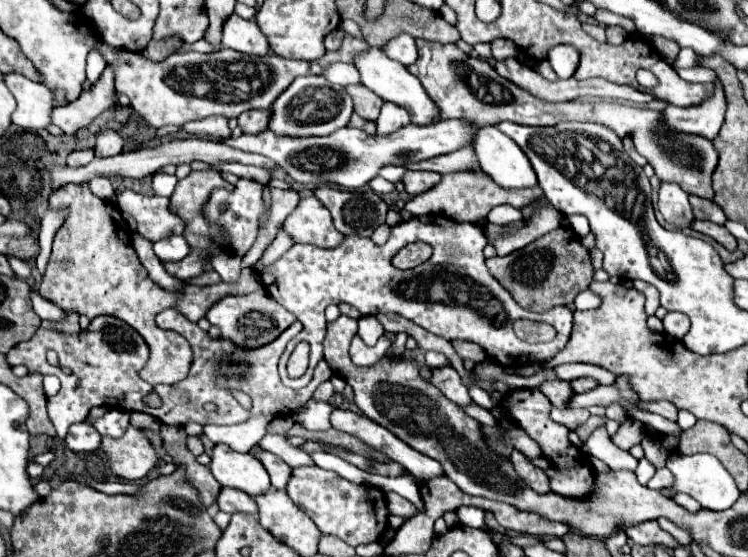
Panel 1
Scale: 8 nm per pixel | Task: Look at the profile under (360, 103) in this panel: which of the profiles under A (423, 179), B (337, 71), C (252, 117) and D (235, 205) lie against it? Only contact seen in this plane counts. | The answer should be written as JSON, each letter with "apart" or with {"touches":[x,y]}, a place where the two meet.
{"A":"apart","B":{"touches":[353,84]},"C":"apart","D":"apart"}

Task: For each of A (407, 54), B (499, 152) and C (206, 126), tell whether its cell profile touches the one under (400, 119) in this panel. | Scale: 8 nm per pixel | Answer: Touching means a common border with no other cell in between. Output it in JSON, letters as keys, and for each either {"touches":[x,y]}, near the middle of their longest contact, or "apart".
{"A":"apart","B":"apart","C":"apart"}

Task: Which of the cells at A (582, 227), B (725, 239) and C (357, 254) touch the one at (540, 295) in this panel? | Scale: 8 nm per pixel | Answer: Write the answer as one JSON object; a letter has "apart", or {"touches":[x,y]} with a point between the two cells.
{"A":{"touches":[575,233]},"B":"apart","C":{"touches":[514,298]}}

